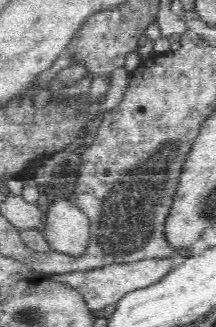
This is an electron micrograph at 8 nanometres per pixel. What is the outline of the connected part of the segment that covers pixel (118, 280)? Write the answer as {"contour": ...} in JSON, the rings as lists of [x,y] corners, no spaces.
{"contour":[[[168,257],[145,258],[141,261],[129,262],[128,264],[111,264],[85,271],[73,271],[57,275],[57,279],[65,284],[81,289],[85,293],[84,300],[90,310],[100,310],[106,305],[116,304],[126,293],[149,287],[161,281],[176,266],[175,261]]]}

